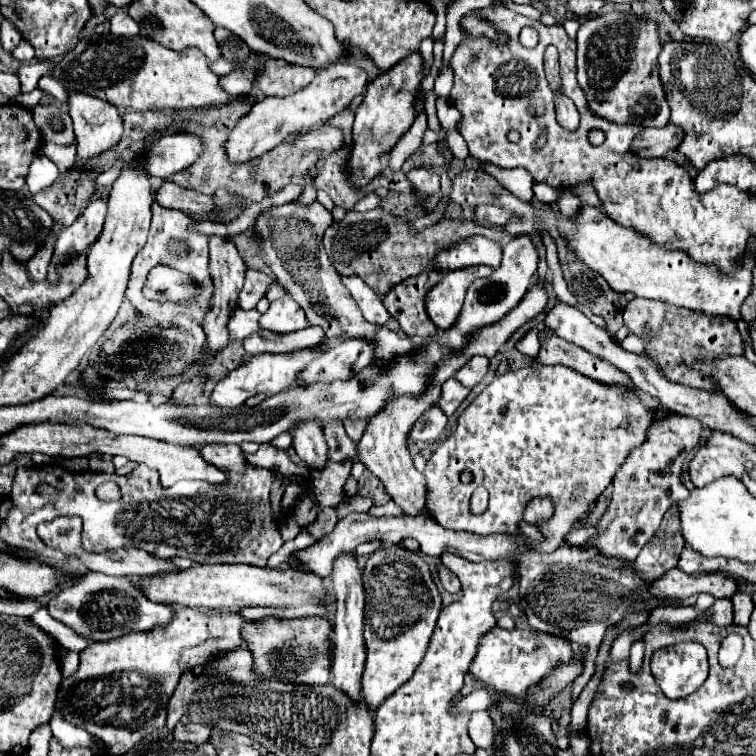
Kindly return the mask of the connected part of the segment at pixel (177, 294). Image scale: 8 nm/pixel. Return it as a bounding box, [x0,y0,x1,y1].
[143,267,199,303]

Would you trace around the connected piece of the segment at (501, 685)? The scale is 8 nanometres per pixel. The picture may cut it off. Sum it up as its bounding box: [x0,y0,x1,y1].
[469,625,571,697]

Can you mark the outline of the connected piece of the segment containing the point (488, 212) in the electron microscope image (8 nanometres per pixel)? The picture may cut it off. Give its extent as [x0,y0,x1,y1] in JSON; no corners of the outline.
[475,205,511,227]

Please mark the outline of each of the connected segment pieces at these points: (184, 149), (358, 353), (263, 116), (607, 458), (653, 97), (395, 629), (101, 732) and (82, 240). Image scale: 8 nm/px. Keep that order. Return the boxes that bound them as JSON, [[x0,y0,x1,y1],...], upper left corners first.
[[151,133,203,177],[297,337,375,385],[227,63,367,161],[423,365,657,553],[577,11,671,127],[361,545,441,709],[55,607,245,755],[55,201,107,253]]

